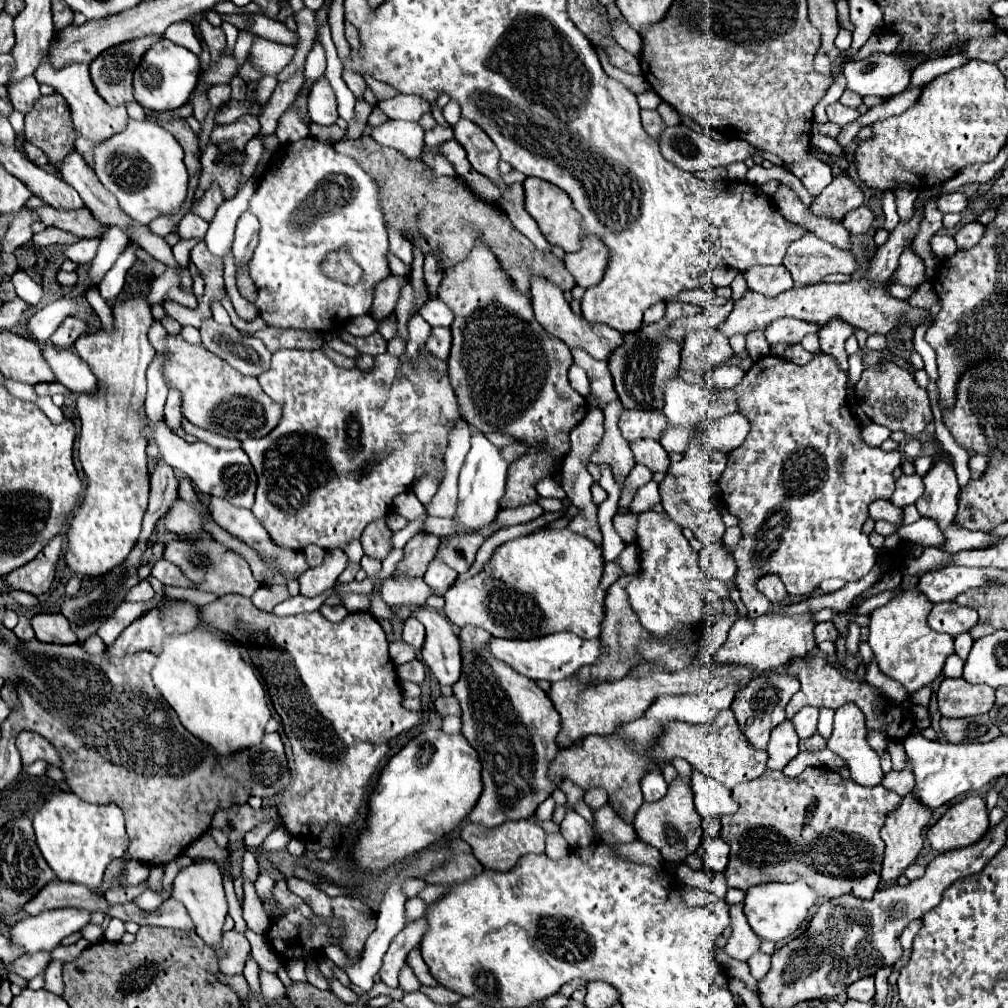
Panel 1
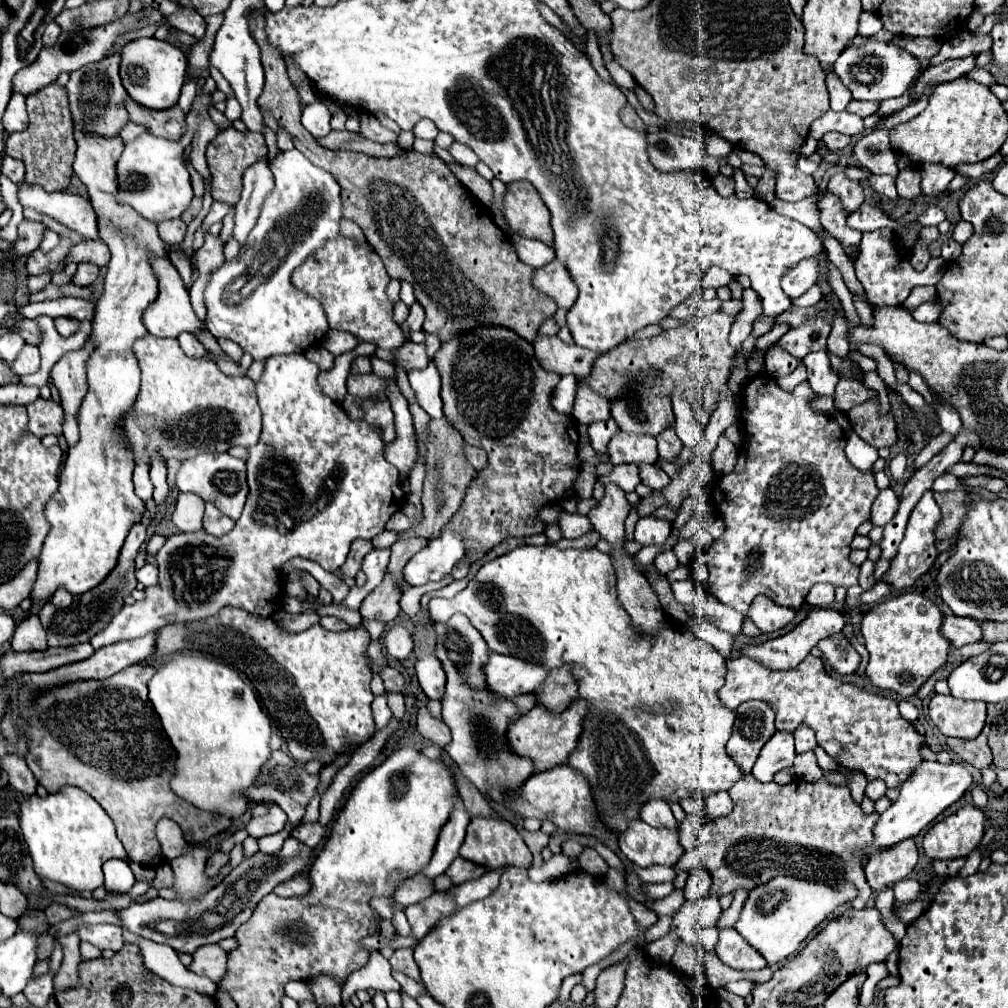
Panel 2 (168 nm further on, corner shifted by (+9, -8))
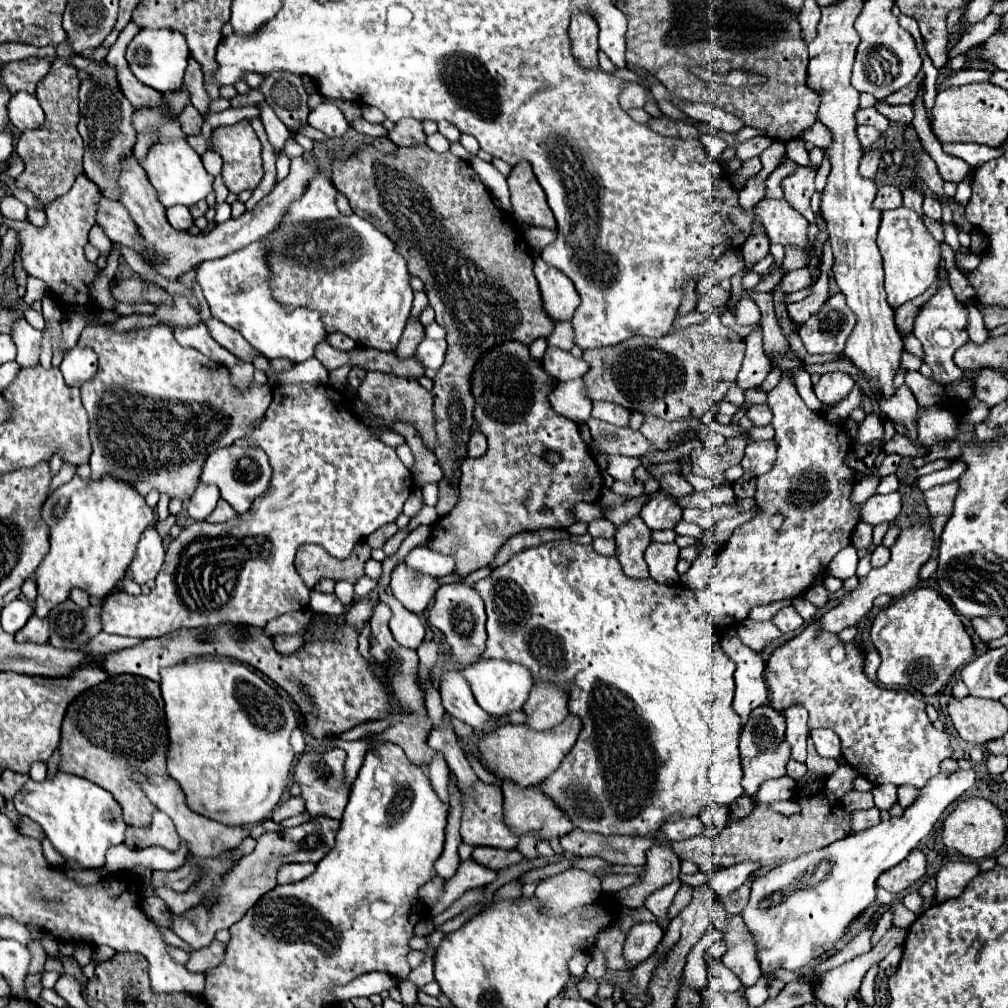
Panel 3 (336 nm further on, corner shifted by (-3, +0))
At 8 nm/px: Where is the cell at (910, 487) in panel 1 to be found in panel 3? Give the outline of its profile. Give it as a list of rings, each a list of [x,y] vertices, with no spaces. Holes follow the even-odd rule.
[[[898,492],[884,494],[884,496],[874,494],[864,502],[864,506],[860,510],[860,518],[862,518],[862,522],[872,524],[872,526],[876,526],[880,522],[886,522],[886,520],[892,522],[898,516],[900,506],[902,506],[902,502],[900,502]]]

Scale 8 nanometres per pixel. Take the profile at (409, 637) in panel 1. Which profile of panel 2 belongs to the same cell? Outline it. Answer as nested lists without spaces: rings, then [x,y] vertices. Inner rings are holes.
[[[398,624],[392,626],[392,628],[384,634],[382,642],[384,642],[388,654],[394,656],[394,658],[398,658],[398,660],[408,658],[408,656],[412,654],[412,650],[414,650],[412,634],[410,634],[404,626],[398,626]]]

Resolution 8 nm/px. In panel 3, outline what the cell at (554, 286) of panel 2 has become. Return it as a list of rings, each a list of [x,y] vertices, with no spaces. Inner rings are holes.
[[[538,258],[538,262],[534,264],[534,276],[540,286],[544,312],[554,322],[572,320],[580,304],[580,296],[578,292],[574,292],[574,284],[562,272],[556,272],[556,268],[544,264],[542,258]]]

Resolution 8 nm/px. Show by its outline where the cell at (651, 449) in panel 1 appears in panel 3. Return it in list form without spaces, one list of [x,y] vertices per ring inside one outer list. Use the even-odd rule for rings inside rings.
[[[666,474],[660,480],[660,486],[664,492],[668,492],[674,498],[684,498],[684,496],[690,496],[694,492],[694,488],[680,474]]]

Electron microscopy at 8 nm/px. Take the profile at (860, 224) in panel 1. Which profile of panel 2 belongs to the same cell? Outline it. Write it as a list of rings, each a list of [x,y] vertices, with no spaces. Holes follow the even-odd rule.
[[[862,204],[854,214],[850,214],[846,218],[846,224],[854,230],[860,230],[860,232],[870,232],[870,230],[876,230],[876,228],[892,228],[892,230],[900,230],[902,226],[894,220],[890,220],[886,216],[884,210],[876,208],[876,206],[870,206],[870,204]]]

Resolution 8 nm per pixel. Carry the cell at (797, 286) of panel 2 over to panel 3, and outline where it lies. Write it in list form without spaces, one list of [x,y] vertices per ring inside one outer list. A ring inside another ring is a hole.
[[[800,268],[800,270],[792,270],[784,276],[784,280],[780,282],[780,290],[784,294],[790,294],[790,292],[796,292],[796,290],[802,290],[810,284],[810,270],[808,268]]]

